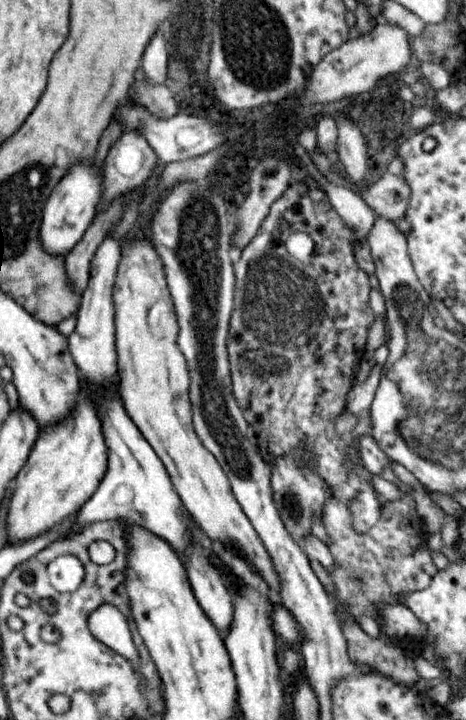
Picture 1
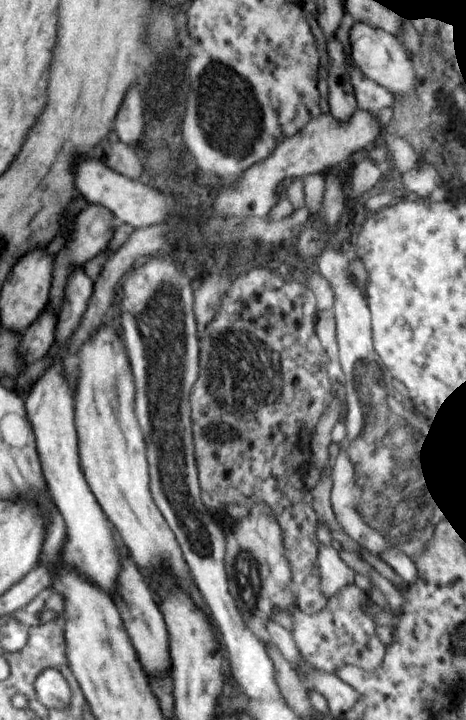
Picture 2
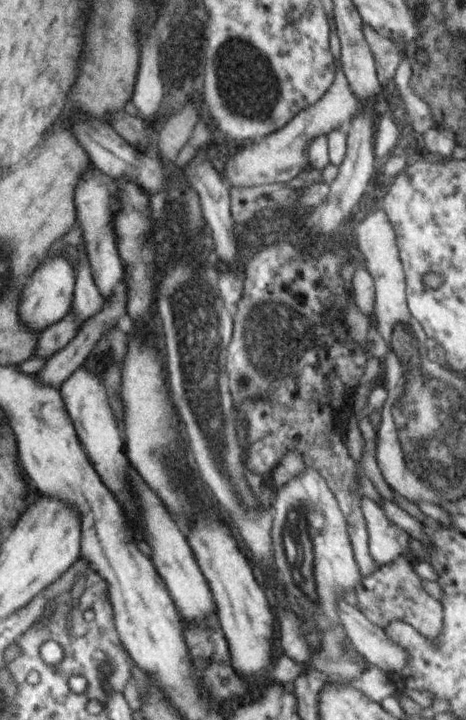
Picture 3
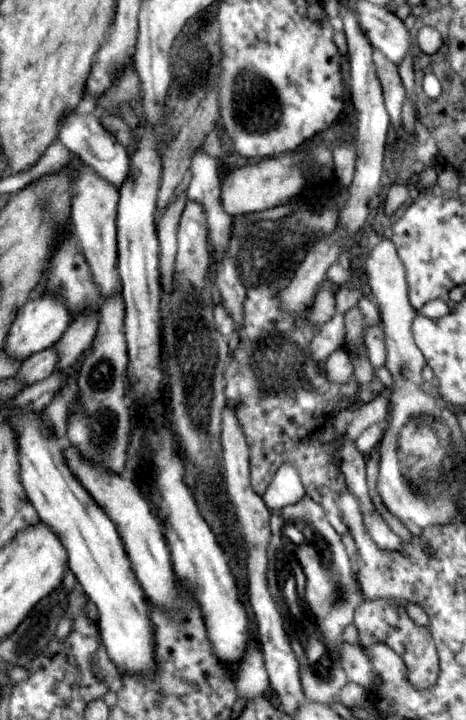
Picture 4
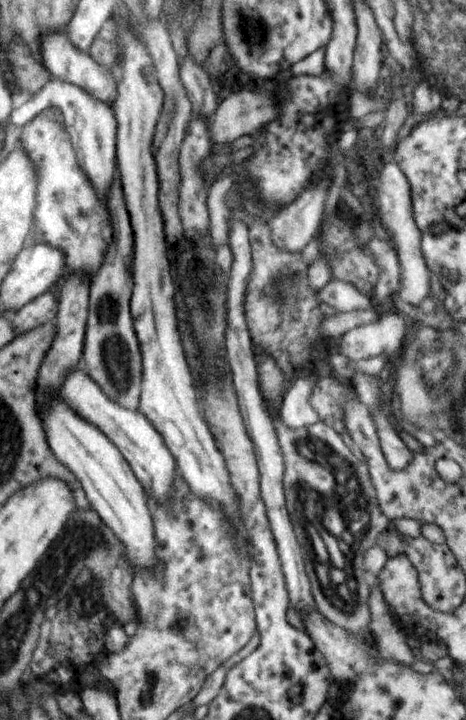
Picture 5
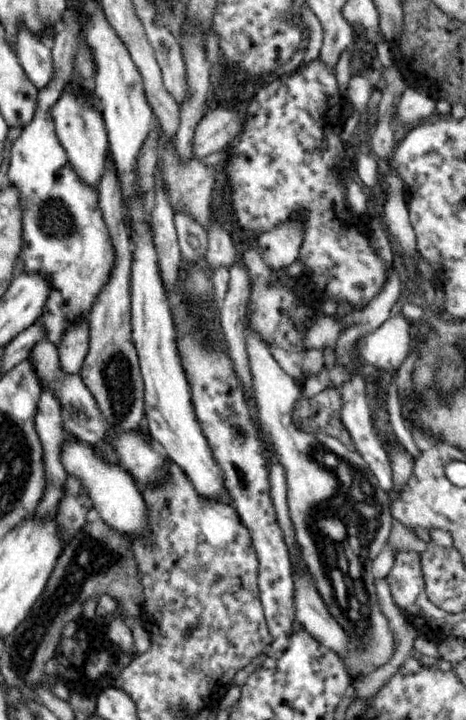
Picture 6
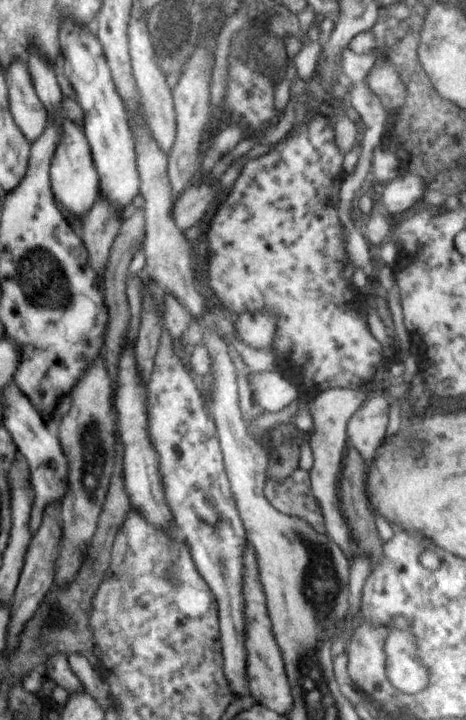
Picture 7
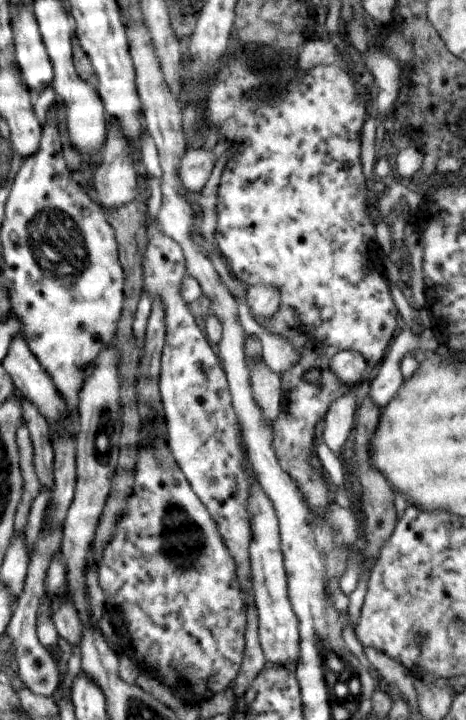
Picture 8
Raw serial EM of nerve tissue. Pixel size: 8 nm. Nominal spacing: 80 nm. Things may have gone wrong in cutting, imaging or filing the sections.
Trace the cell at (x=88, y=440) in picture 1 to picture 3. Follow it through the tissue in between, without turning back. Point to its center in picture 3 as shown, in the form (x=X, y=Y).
(x=46, y=542)

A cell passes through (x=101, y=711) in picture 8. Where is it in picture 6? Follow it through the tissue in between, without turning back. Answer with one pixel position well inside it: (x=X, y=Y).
(x=114, y=705)

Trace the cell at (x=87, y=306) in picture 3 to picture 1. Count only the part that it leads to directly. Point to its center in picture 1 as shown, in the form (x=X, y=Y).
(x=131, y=160)

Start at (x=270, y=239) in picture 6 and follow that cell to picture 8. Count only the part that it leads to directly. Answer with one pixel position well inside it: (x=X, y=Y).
(x=264, y=300)

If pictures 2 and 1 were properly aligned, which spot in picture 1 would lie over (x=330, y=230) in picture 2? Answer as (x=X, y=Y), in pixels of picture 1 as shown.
(x=364, y=155)

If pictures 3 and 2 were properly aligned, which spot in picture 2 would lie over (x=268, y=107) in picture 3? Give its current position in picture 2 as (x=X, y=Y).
(x=252, y=140)

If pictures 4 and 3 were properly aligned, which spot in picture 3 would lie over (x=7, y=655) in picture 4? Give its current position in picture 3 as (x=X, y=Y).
(x=21, y=641)

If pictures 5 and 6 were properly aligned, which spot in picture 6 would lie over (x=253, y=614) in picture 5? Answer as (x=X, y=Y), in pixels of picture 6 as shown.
(x=264, y=622)

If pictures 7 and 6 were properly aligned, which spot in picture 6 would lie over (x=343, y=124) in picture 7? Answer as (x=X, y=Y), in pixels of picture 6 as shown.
(x=348, y=47)

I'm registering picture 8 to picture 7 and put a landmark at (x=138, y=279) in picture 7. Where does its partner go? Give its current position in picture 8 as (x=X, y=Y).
(x=150, y=240)

